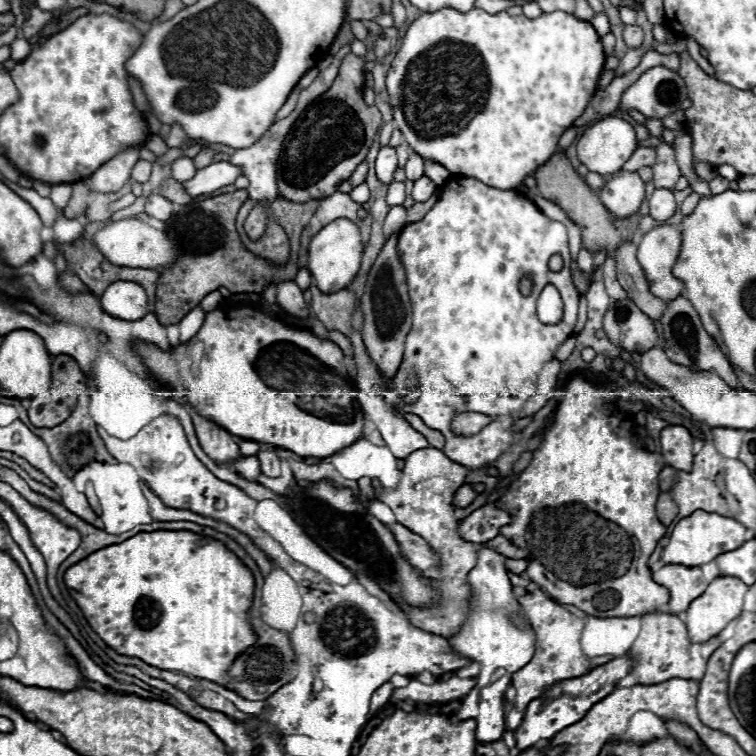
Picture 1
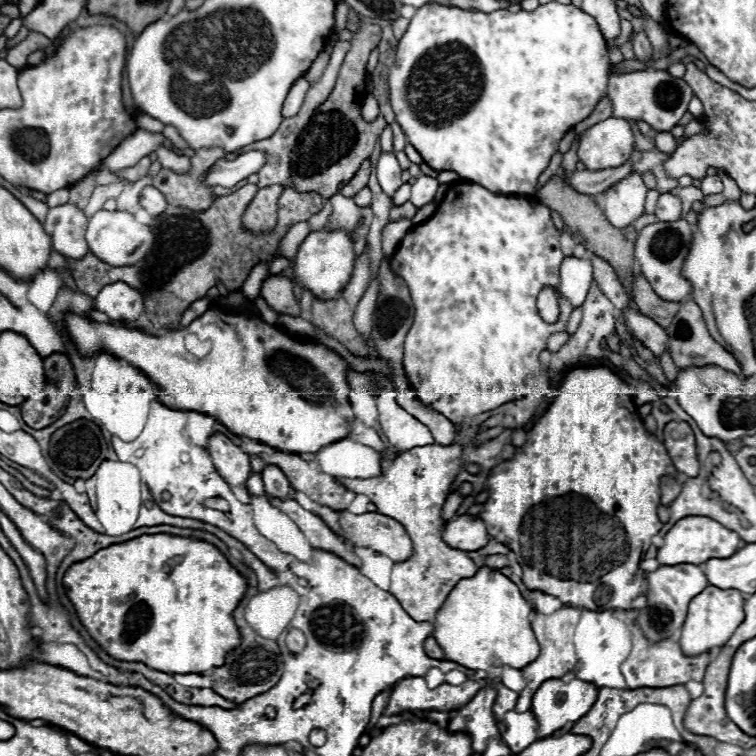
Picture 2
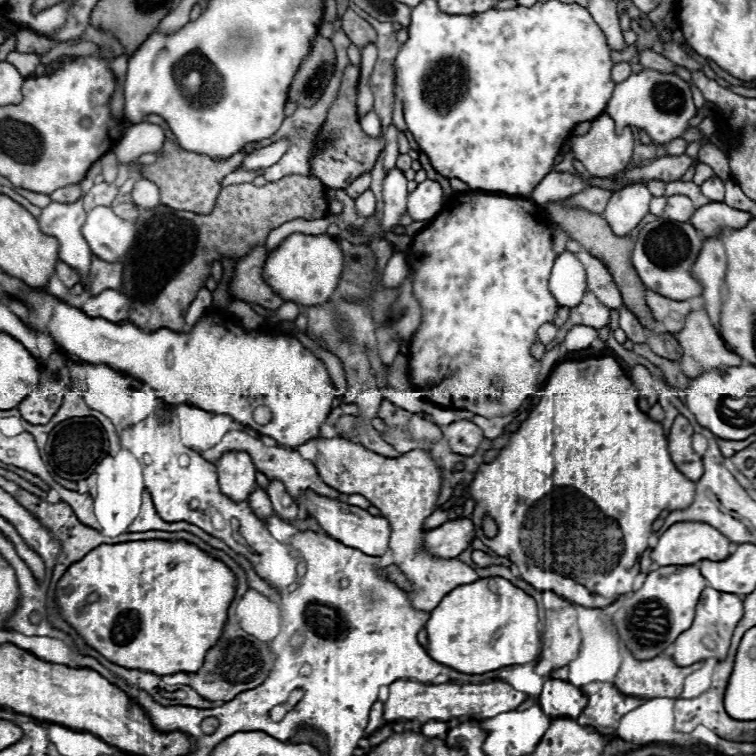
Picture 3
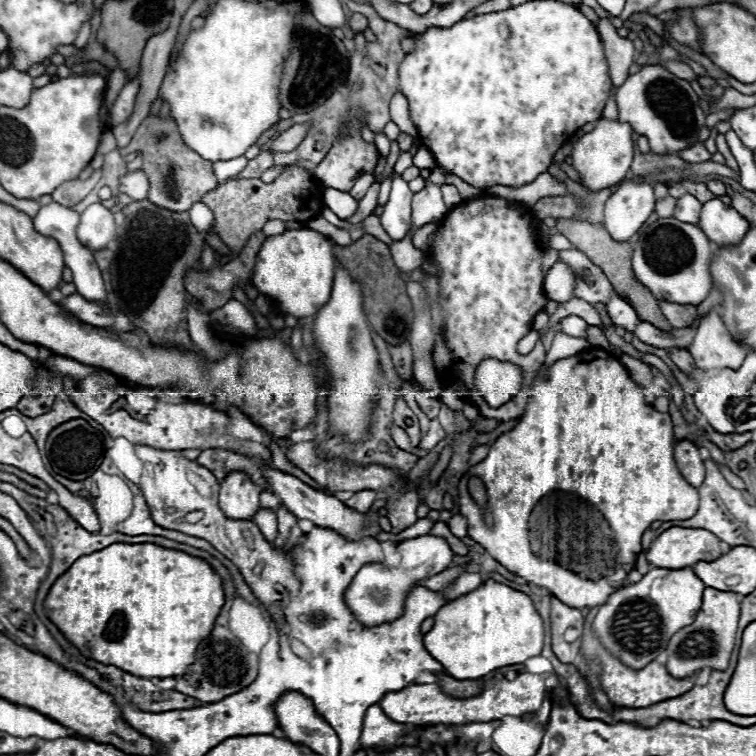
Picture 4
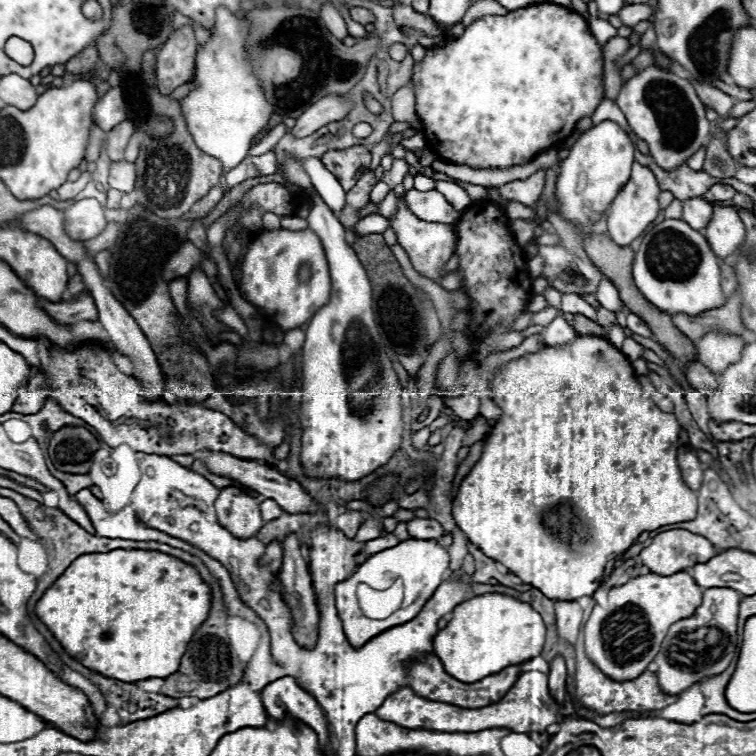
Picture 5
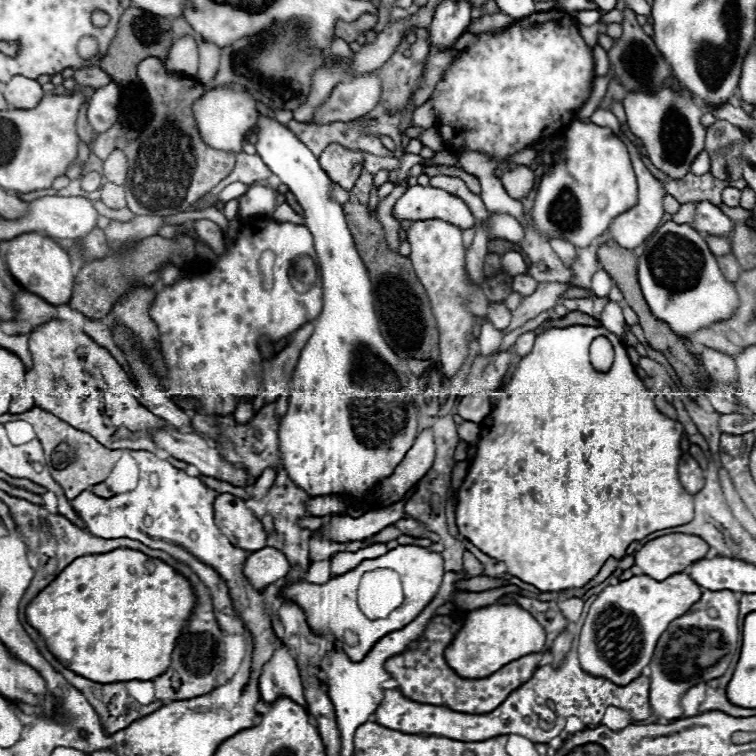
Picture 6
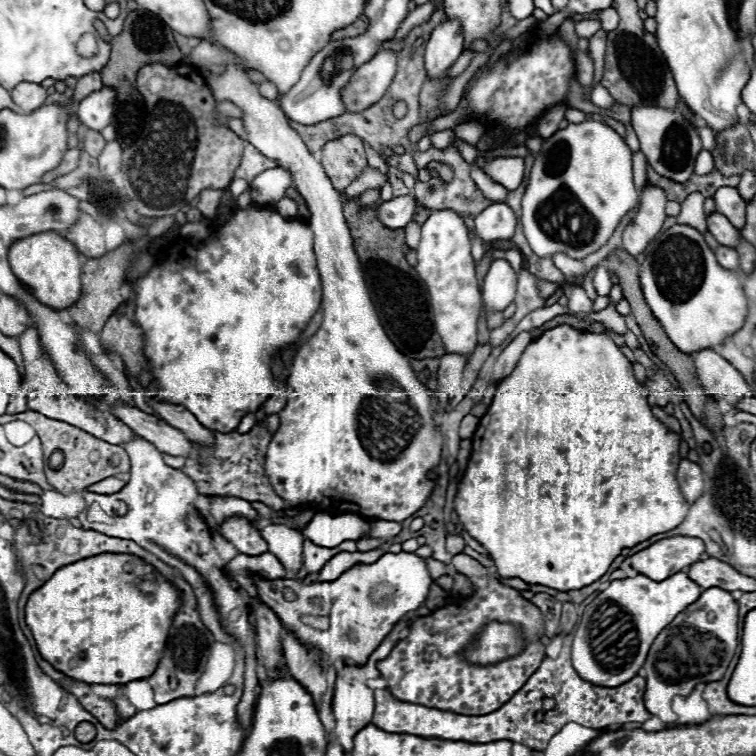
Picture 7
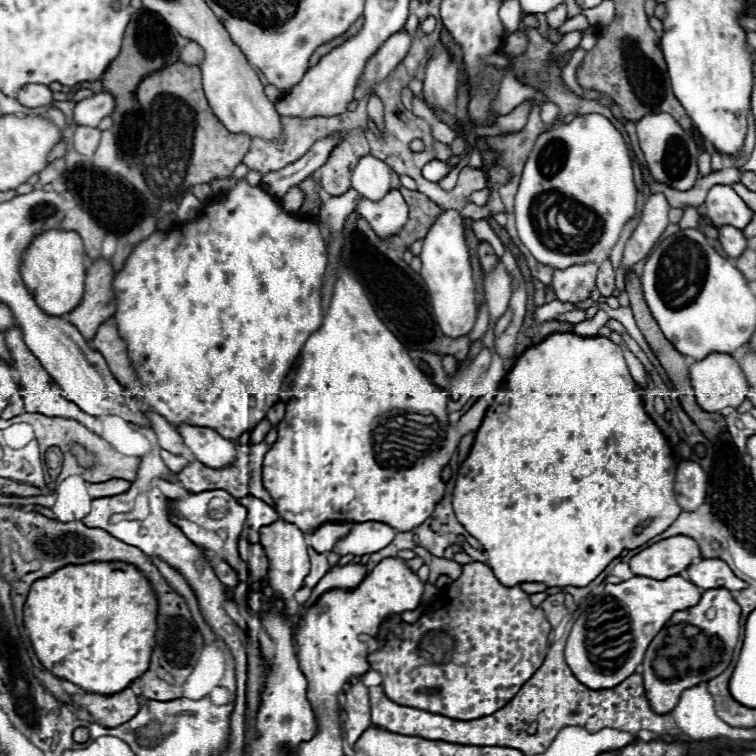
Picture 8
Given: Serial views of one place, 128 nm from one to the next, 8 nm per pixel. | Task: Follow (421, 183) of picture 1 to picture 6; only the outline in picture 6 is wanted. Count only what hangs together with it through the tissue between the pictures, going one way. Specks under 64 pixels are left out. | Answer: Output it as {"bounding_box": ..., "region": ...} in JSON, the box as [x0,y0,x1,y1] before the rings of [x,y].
{"bounding_box":[392,186,474,230],"region":[[[410,186],[400,200],[394,204],[392,212],[398,220],[446,220],[454,226],[460,226],[462,230],[474,226],[474,216],[468,210],[468,206],[448,194],[446,190],[432,188],[432,186]]]}

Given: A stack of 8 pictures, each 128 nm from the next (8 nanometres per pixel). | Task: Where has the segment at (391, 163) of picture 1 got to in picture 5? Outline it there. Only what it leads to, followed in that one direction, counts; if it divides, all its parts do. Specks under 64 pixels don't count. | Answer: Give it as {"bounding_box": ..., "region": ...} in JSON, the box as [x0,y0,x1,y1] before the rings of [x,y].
{"bounding_box":[388,196,456,280],"region":[[[398,196],[396,214],[390,216],[388,222],[390,222],[390,228],[396,232],[398,244],[408,252],[408,256],[410,256],[410,260],[412,260],[412,266],[414,266],[420,274],[424,274],[424,276],[428,276],[428,278],[432,278],[432,280],[444,276],[444,274],[442,274],[442,266],[450,260],[450,256],[452,256],[452,252],[454,252],[454,240],[456,240],[456,228],[454,228],[452,224],[424,222],[424,220],[416,218],[416,216],[410,212],[410,208],[406,206],[404,196]]]}

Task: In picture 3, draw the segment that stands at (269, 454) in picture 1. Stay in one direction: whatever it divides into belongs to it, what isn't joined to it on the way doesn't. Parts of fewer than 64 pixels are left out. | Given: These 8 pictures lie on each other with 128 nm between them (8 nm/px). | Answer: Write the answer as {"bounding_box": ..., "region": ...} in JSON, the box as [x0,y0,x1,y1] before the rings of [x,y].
{"bounding_box":[266,480,298,520],"region":[[[270,480],[266,492],[268,492],[270,500],[272,500],[274,512],[276,512],[280,518],[284,518],[284,520],[292,520],[292,518],[296,518],[298,506],[296,506],[294,498],[288,494],[286,486],[284,486],[280,480]]]}

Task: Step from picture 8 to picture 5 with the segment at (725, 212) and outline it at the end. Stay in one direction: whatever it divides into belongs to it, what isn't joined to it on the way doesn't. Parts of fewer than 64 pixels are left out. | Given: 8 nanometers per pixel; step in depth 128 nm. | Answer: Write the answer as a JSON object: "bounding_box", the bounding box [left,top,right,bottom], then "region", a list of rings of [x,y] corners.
{"bounding_box":[704,184,736,202],"region":[[[716,184],[716,186],[712,186],[712,190],[708,190],[708,194],[704,198],[710,202],[722,202],[722,200],[732,200],[734,194],[736,194],[736,190],[732,186]]]}

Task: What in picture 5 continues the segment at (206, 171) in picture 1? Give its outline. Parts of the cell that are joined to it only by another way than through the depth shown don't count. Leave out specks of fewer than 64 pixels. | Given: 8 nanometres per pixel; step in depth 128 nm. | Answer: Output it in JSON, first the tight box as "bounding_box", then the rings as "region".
{"bounding_box":[290,96,352,138],"region":[[[344,96],[322,98],[320,102],[312,104],[308,110],[304,110],[304,114],[296,120],[296,126],[290,130],[290,134],[294,138],[306,138],[308,134],[314,134],[316,130],[320,130],[322,126],[326,126],[330,122],[342,120],[348,114],[350,106],[352,106],[350,100]]]}

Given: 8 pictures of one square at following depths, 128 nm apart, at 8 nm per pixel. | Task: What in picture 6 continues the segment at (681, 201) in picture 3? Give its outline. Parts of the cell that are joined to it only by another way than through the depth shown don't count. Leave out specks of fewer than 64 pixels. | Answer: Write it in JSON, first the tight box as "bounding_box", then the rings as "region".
{"bounding_box":[692,202,732,236],"region":[[[698,202],[692,226],[702,234],[728,236],[732,232],[732,220],[712,202]]]}

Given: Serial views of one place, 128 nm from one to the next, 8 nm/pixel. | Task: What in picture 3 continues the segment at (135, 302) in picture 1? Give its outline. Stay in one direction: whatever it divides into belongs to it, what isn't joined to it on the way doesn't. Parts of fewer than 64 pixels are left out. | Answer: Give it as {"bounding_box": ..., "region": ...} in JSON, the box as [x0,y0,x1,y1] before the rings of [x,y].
{"bounding_box":[82,290,132,322],"region":[[[104,290],[98,296],[92,296],[84,302],[82,312],[92,318],[106,318],[110,322],[126,320],[132,308],[132,300],[120,290]]]}

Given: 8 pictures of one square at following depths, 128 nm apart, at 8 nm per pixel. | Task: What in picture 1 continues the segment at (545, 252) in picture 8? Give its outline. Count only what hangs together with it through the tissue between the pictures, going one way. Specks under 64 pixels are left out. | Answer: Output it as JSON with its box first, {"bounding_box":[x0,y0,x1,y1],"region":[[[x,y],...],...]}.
{"bounding_box":[578,116,638,174],"region":[[[608,116],[590,126],[578,140],[578,160],[596,174],[614,174],[638,148],[638,138],[630,122]]]}

